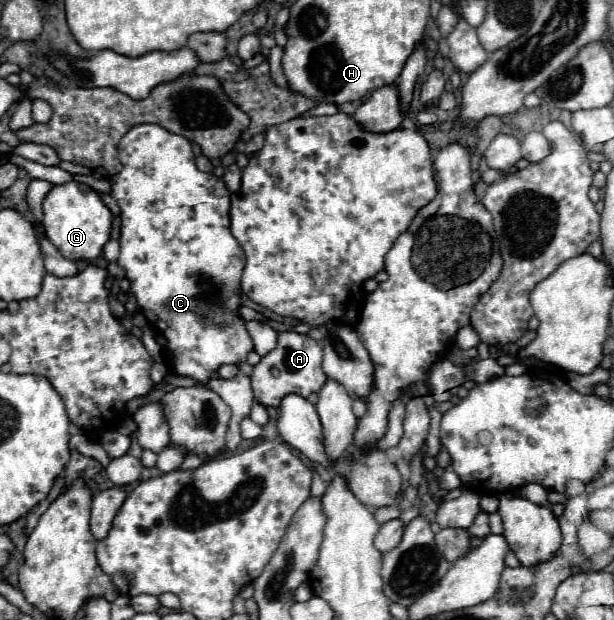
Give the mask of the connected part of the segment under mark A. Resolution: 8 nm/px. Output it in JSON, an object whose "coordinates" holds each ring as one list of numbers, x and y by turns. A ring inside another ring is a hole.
{"coordinates":[[294,331,278,333,276,349,270,351,266,357,262,357,262,361,254,367,250,379,254,397,264,407,280,407,280,401,288,393,308,397,310,393,316,393,328,379,322,371,322,347,316,339,308,335,300,335]]}

